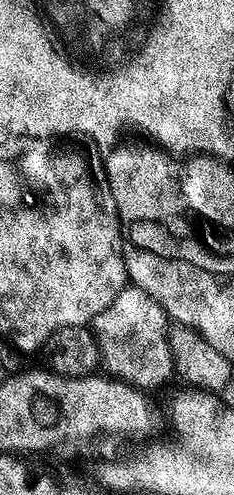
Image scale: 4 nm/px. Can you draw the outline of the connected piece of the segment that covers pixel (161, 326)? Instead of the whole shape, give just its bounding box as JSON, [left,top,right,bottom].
[92,284,174,392]

